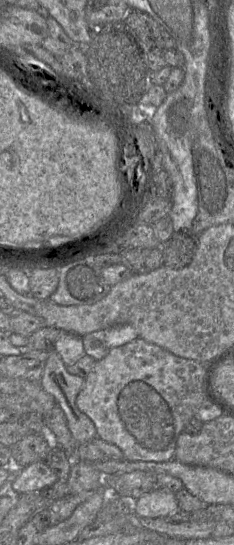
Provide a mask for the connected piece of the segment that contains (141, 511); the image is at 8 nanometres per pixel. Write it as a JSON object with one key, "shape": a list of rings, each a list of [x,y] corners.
{"shape":[[[155,487],[132,501],[132,513],[140,518],[159,518],[176,513],[179,509],[176,493]]]}

